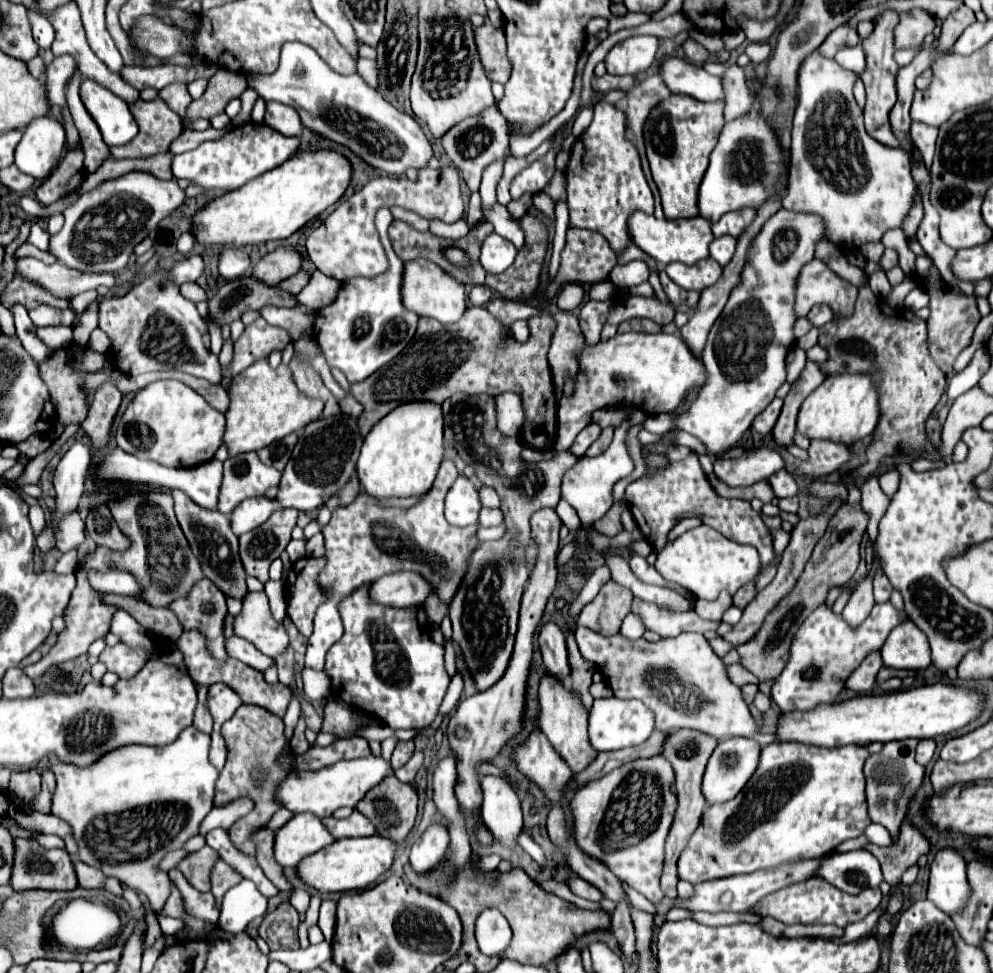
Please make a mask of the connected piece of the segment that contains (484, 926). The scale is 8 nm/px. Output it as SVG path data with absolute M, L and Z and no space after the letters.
M483 910L483 914L477 918L477 928L475 928L477 940L479 940L479 950L491 956L502 955L507 942L511 942L512 931L499 914L499 910Z

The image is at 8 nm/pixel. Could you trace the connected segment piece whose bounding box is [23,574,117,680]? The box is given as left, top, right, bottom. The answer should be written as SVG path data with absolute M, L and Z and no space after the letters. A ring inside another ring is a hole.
M77 574L77 588L75 588L73 594L71 594L71 602L69 602L67 614L65 614L65 624L67 624L65 632L59 634L57 644L55 644L37 664L27 666L23 672L25 672L31 680L35 680L35 678L43 676L51 666L63 664L63 662L67 662L67 660L73 660L73 658L85 654L85 652L89 650L89 646L91 646L97 638L101 638L101 636L105 636L105 634L109 632L111 614L113 614L115 610L117 610L117 608L107 606L107 604L101 602L101 594L95 592L95 590L89 586L85 574Z

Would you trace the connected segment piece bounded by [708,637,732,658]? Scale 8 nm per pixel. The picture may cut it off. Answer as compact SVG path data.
M721 637L712 638L708 642L720 658L723 658L732 649L731 644L725 642Z

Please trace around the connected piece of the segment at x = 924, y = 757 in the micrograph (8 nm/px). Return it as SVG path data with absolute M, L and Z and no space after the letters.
M921 740L917 746L917 762L927 766L935 754L935 740Z

